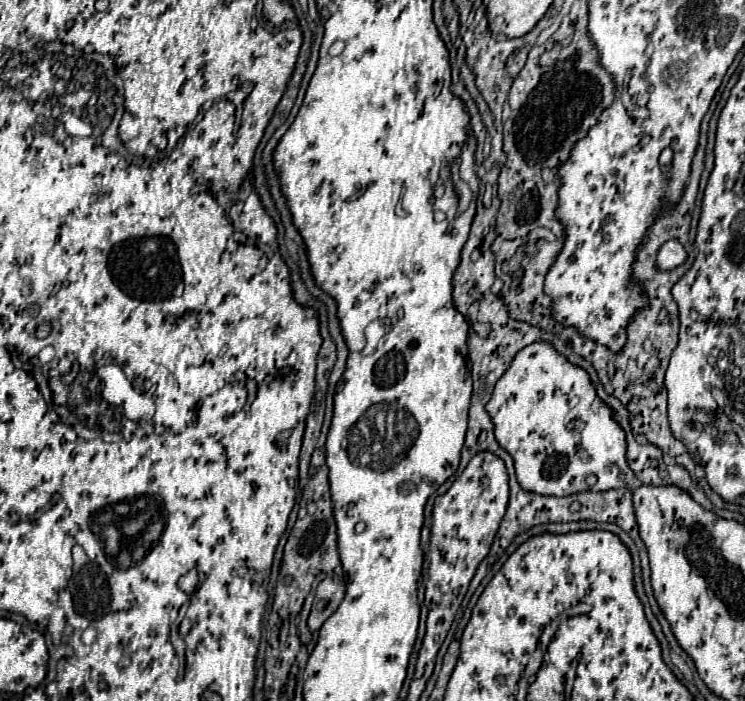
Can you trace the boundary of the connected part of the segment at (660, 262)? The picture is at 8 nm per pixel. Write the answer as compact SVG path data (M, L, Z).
M676 239L665 242L658 250L656 257L656 267L670 271L678 267L686 259L686 251L683 245Z

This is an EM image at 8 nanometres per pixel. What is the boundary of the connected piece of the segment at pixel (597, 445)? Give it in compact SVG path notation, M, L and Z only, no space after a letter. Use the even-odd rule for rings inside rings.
M534 341L516 353L510 367L498 379L492 399L486 403L486 409L494 421L496 441L512 455L516 477L524 491L566 497L588 489L606 491L628 487L628 483L634 479L634 473L626 461L626 435L614 419L612 407L608 407L598 397L590 375L582 367L570 363L546 341ZM588 473L598 475L594 487L586 485Z

